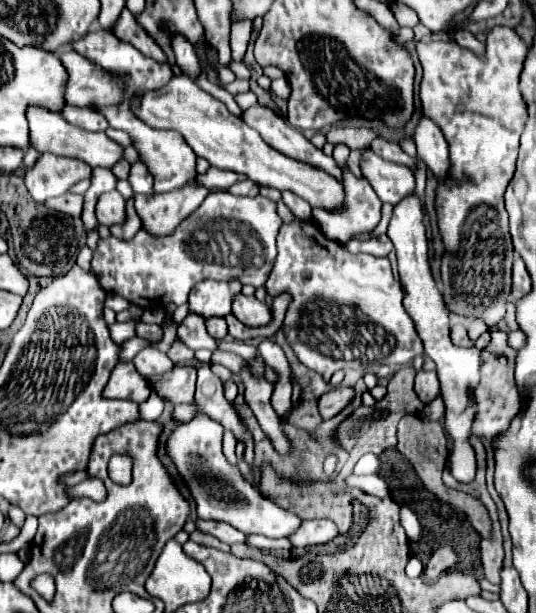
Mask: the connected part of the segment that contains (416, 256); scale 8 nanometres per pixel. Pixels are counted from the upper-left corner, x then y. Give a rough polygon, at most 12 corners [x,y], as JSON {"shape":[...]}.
{"shape":[[418,194],[392,212],[404,308],[438,366],[450,470],[474,480],[480,350],[450,342]]}

